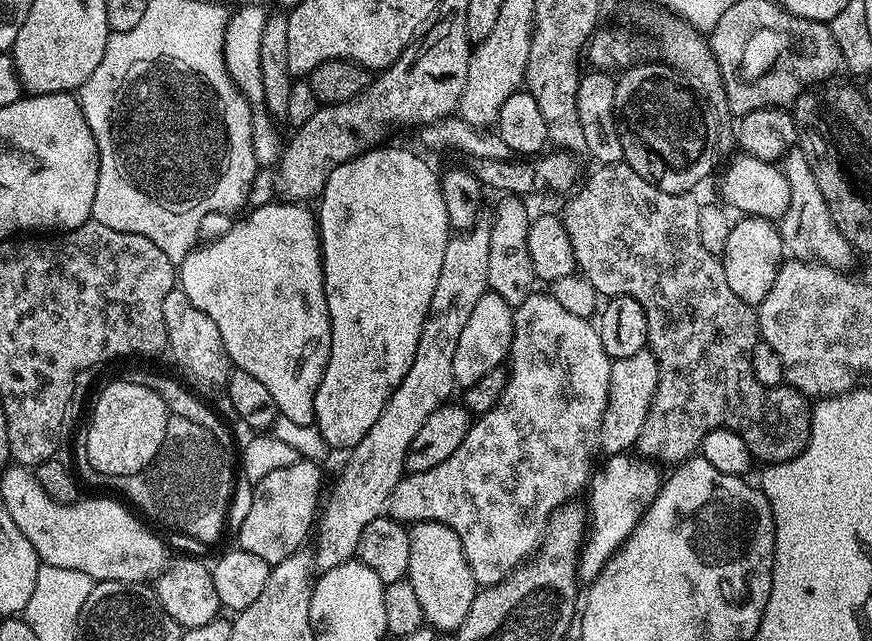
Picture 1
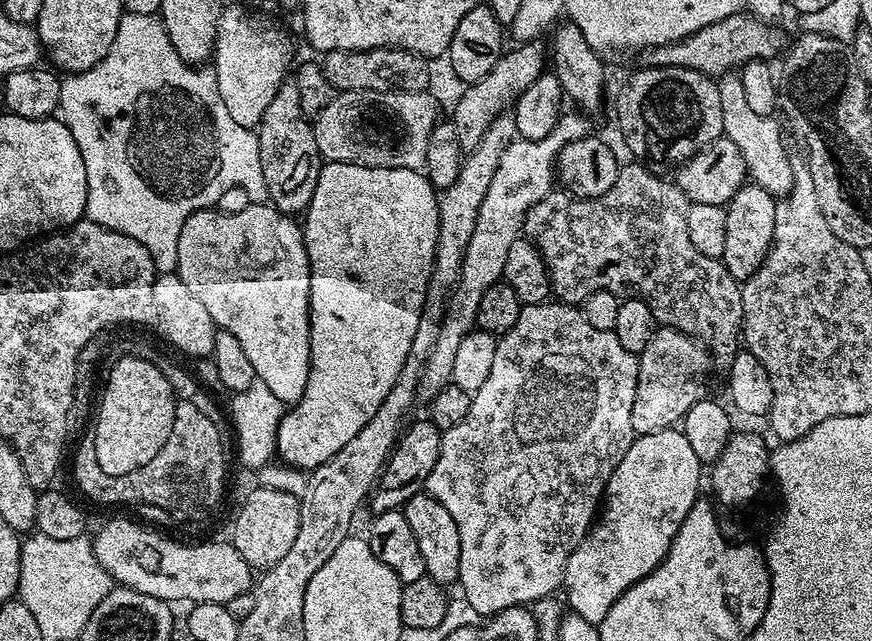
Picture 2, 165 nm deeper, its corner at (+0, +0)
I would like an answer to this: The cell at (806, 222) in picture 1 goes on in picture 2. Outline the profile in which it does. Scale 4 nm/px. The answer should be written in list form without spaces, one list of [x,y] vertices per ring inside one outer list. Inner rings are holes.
[[[729,74],[719,77],[718,99],[722,101],[723,136],[730,138],[730,142],[734,142],[734,146],[738,146],[738,150],[742,150],[742,158],[748,167],[751,183],[762,186],[770,195],[777,198],[787,196],[788,191],[792,189],[793,157],[788,156],[787,150],[784,149],[784,138],[780,134],[780,128],[782,132],[781,121],[775,115],[757,114],[747,104],[739,75]]]

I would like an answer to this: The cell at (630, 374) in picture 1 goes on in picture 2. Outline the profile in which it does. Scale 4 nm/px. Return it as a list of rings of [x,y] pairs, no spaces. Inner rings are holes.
[[[657,327],[646,350],[638,354],[638,378],[634,390],[634,406],[630,409],[632,431],[636,436],[654,434],[658,430],[675,428],[683,421],[686,410],[702,399],[700,387],[708,376],[707,351],[693,337],[677,328]]]

